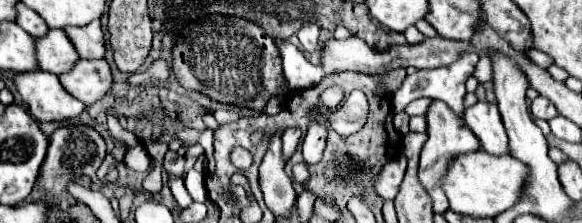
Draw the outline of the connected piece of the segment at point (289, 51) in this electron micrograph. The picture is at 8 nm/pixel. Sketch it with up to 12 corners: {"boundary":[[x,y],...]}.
{"boundary":[[277,42],[285,80],[293,90],[325,78],[291,42]]}

